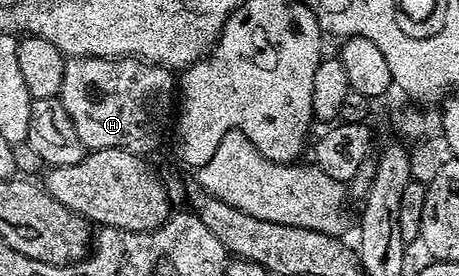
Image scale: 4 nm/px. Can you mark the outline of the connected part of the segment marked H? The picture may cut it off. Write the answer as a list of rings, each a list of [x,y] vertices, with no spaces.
[[[66,57],[59,97],[86,151],[119,148],[149,156],[152,150],[160,148],[165,125],[171,122],[175,74],[168,66],[155,66],[140,58]]]

